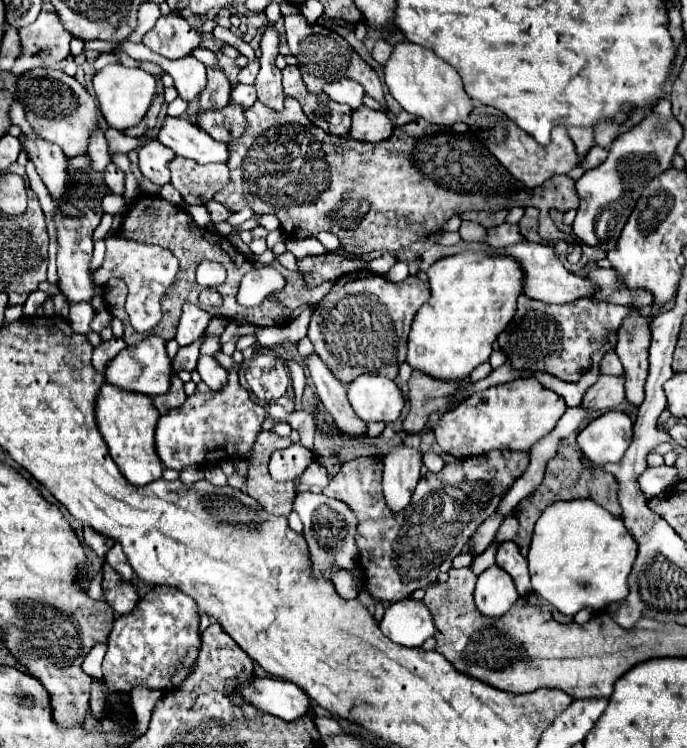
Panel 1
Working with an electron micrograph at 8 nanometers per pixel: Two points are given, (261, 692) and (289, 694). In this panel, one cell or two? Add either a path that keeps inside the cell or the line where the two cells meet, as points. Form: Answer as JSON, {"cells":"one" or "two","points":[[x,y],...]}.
{"cells":"one","points":[[276,692]]}

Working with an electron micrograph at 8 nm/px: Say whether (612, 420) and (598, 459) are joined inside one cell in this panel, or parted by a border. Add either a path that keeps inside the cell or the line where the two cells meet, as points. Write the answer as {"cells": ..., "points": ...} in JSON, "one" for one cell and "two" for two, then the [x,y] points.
{"cells":"one","points":[[605,440]]}

